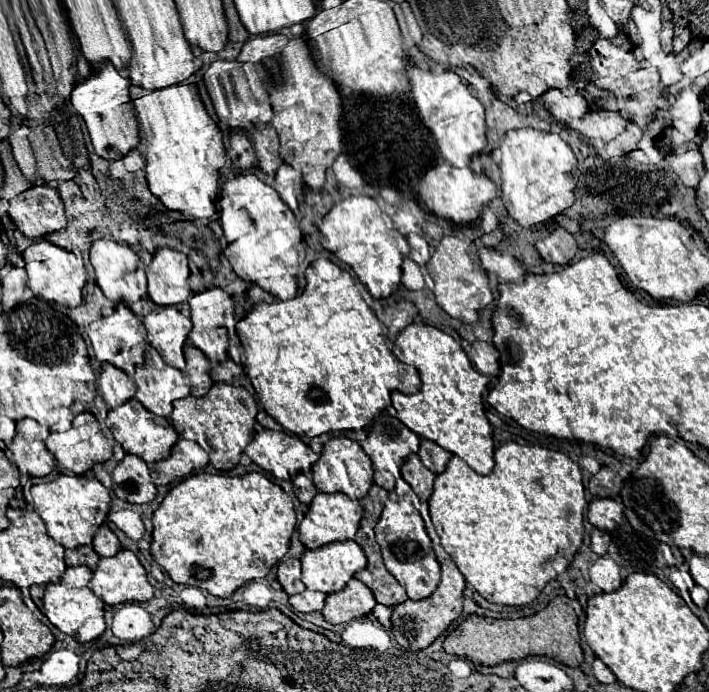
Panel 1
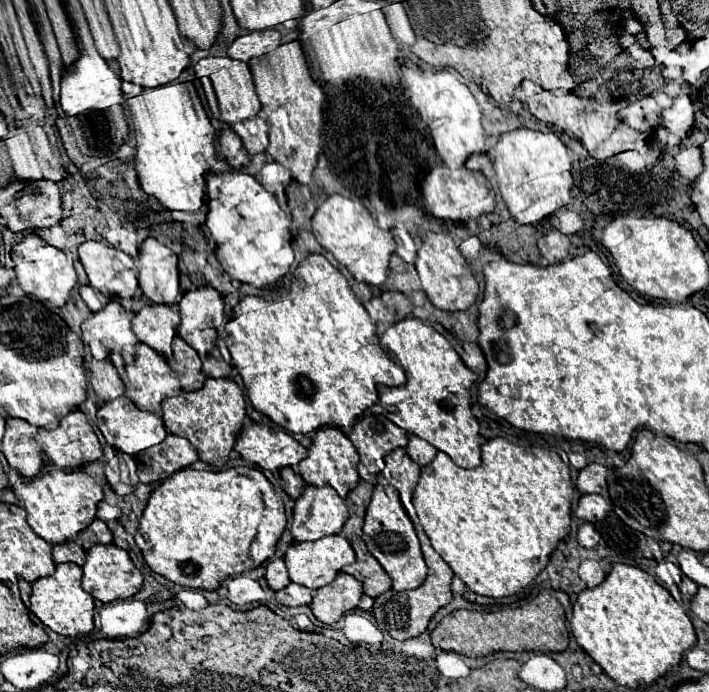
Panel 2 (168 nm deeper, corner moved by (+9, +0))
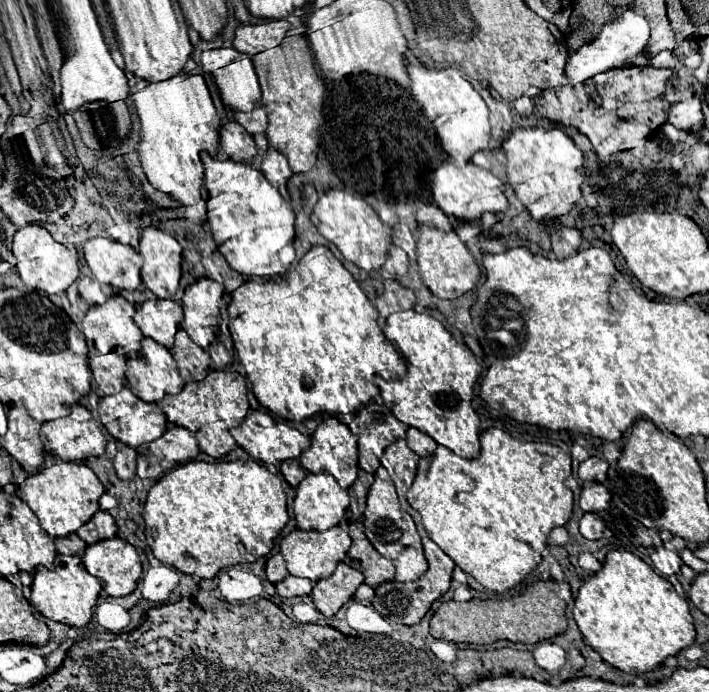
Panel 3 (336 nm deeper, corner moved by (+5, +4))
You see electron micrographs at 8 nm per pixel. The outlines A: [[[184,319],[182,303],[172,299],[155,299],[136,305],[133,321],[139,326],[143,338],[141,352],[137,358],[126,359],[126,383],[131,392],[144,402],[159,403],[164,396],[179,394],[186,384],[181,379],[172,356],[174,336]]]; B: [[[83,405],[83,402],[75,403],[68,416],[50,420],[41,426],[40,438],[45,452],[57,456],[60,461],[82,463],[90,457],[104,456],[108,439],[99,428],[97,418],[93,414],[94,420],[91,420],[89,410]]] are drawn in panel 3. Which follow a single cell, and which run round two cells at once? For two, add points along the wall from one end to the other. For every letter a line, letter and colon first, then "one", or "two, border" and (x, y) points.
A: two, border (144, 337), (150, 337), (170, 350)
B: one

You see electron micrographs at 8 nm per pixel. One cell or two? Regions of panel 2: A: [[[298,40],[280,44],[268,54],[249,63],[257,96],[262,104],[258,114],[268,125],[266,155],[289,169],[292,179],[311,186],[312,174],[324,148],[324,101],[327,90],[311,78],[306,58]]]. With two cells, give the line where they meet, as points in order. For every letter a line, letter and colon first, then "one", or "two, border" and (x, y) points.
A: one

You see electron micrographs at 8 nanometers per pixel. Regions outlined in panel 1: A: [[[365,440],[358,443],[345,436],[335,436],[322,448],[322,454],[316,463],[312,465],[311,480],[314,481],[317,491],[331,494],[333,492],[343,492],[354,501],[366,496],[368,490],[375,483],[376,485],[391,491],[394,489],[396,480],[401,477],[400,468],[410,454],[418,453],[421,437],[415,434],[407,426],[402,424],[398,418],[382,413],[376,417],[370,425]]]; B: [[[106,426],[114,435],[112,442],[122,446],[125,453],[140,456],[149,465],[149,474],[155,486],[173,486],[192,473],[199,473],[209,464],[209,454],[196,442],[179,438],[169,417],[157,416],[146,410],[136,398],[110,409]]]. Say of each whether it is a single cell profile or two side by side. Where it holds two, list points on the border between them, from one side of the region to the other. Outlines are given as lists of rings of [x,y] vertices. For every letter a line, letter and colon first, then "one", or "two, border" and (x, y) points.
A: two, border (359, 443), (371, 461), (374, 482)
B: two, border (179, 438), (171, 446), (169, 453), (165, 457), (149, 465)

